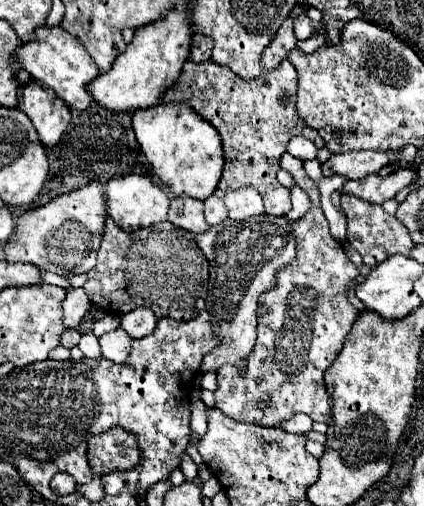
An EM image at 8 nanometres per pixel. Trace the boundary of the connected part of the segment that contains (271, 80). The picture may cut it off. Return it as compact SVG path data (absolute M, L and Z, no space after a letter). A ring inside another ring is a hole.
M185 61L179 79L173 87L169 87L163 95L163 101L181 101L187 103L201 119L211 123L223 141L225 167L219 179L221 191L233 191L243 185L255 187L263 201L265 213L269 215L285 215L291 211L291 191L283 187L275 175L279 171L279 159L287 149L287 143L293 135L303 135L323 147L323 139L319 133L299 119L297 107L297 73L289 61L281 61L281 65L273 73L263 73L259 79L239 79L227 67L207 63ZM245 147L247 151L239 151Z

